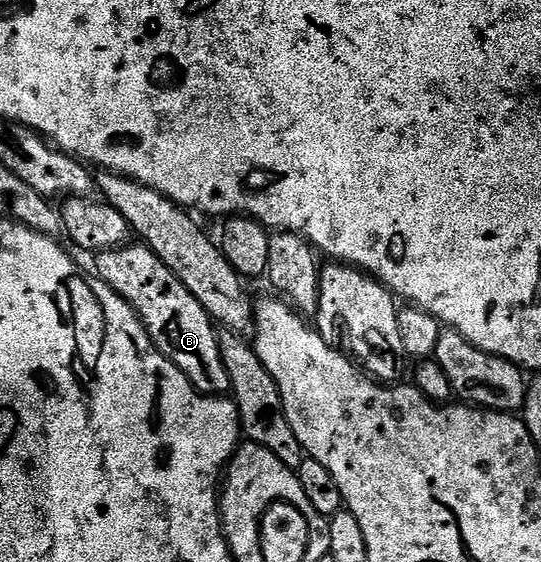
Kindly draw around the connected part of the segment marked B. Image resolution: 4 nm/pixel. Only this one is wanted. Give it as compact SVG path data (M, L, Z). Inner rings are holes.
M140 241L130 242L113 251L102 251L96 259L96 278L111 285L111 289L115 289L119 297L126 299L136 309L137 315L141 318L141 324L147 329L153 344L193 382L193 386L201 394L224 396L230 390L229 371L225 367L225 358L222 357L219 349L217 340L219 331L209 314L203 309L203 305L199 305L195 297L191 297L191 289L187 289L187 285L183 285L183 281L179 281L179 277L175 277L175 273L171 273L171 269L167 269L163 261L159 261L157 254Z

